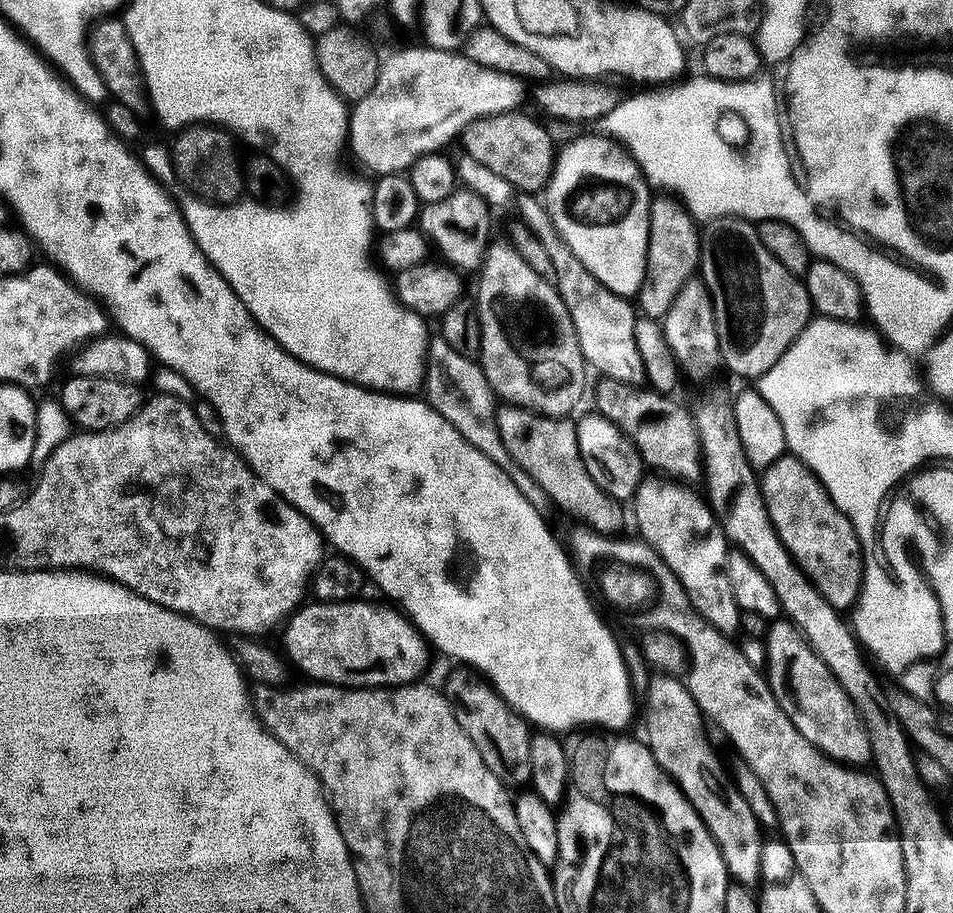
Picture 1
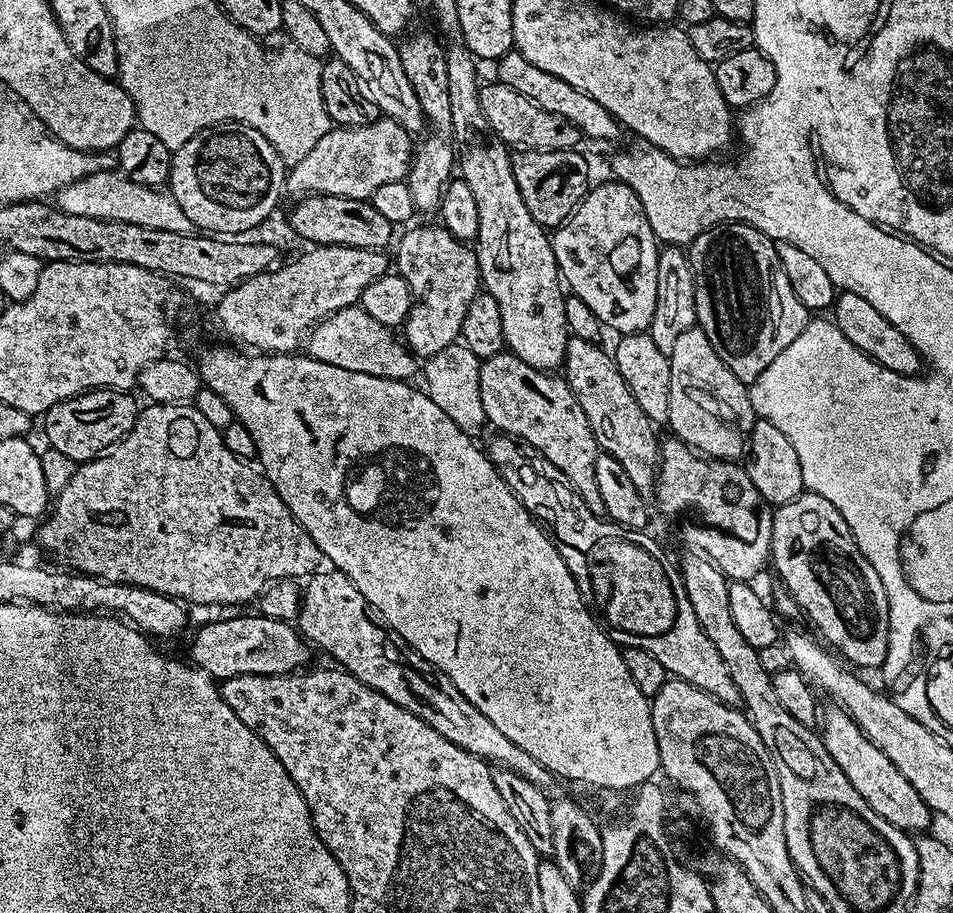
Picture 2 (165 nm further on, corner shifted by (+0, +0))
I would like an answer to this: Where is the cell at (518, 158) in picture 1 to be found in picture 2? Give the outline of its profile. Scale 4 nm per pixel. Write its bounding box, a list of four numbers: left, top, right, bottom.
[512,149,589,229]

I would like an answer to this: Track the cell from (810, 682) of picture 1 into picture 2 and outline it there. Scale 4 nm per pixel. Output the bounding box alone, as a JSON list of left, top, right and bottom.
[818,706,934,834]

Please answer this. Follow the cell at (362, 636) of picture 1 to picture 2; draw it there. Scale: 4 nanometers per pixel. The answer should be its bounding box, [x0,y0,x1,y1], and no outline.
[191,616,313,682]

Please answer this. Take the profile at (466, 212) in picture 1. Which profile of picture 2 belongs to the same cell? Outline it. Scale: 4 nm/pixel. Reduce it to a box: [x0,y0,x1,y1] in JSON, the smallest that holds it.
[395,224,482,358]

